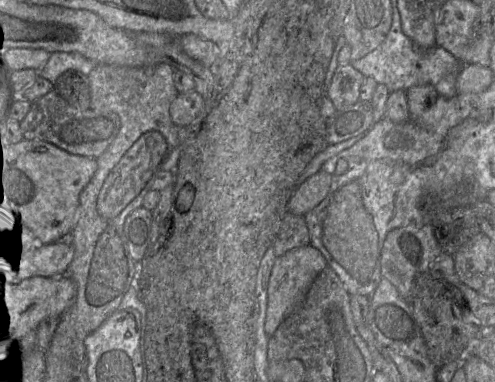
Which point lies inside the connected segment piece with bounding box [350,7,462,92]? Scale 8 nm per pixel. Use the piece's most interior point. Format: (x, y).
(396, 63)

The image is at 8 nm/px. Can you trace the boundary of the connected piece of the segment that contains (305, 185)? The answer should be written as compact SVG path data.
M324 171L312 174L295 188L287 203L288 213L304 216L330 194L331 182L332 175Z

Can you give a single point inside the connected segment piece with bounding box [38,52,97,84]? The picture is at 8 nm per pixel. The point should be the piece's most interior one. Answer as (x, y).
(59, 62)

